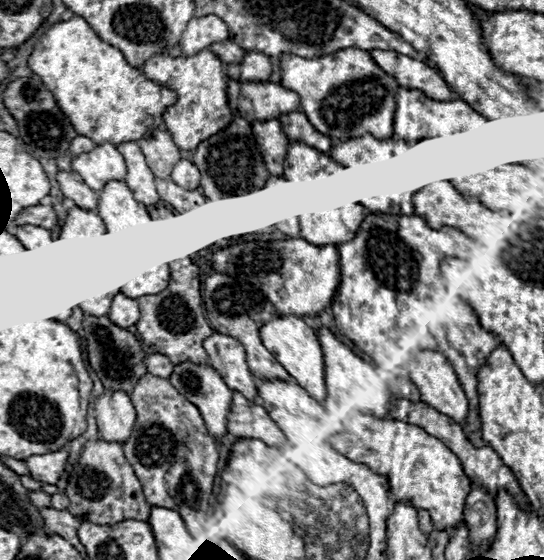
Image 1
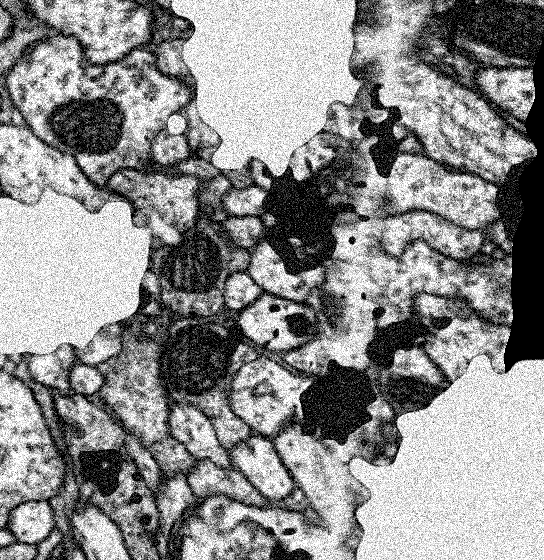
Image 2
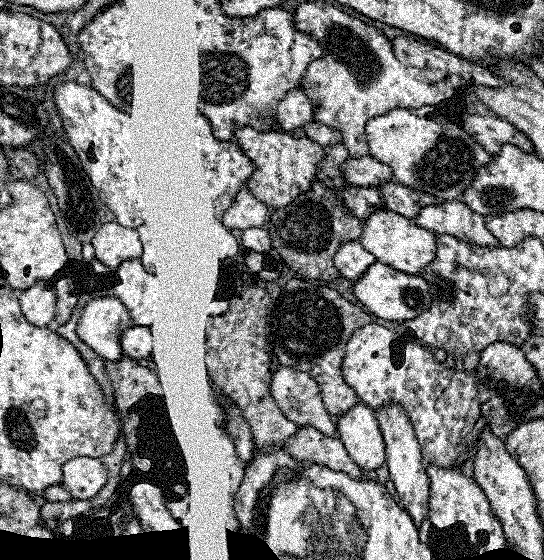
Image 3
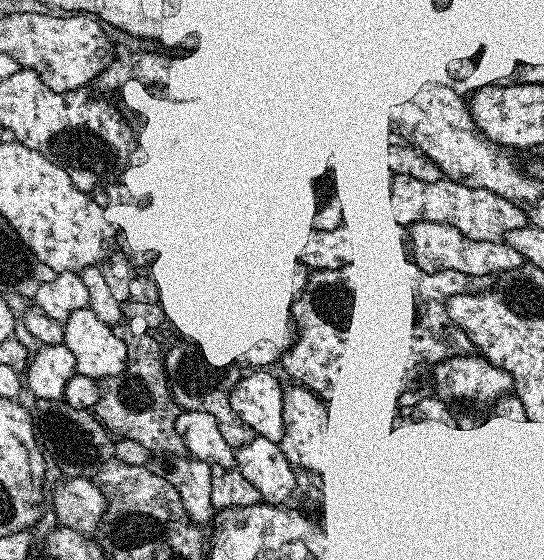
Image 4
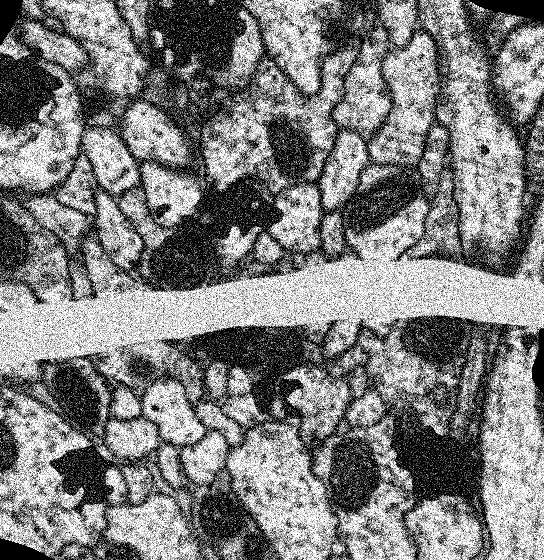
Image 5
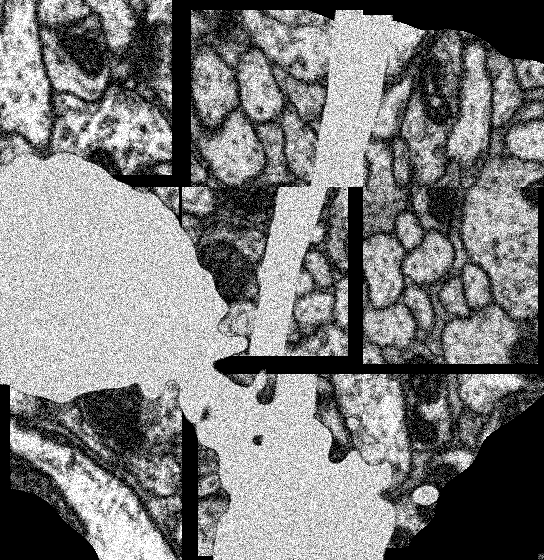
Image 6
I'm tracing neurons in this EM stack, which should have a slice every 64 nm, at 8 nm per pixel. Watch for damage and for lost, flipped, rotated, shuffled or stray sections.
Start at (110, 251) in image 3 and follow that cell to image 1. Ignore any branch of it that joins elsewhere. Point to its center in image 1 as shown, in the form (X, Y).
(104, 163)

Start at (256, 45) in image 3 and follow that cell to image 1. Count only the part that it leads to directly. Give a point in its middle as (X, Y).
(128, 10)

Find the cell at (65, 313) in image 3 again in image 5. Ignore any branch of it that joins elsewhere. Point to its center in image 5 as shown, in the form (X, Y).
(138, 478)

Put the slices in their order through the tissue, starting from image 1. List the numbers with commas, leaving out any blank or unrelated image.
1, 4, 5, 6, 2, 3

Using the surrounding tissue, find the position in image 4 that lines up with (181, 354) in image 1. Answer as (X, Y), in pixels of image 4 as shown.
(147, 436)

